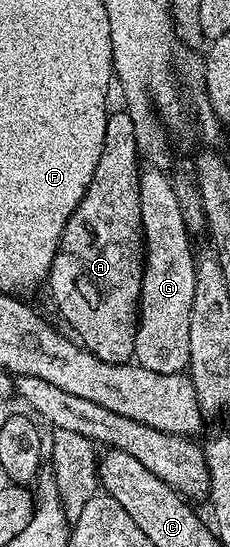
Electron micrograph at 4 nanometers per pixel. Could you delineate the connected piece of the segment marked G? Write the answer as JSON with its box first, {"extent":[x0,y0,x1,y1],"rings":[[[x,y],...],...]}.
{"extent":[134,166,196,374],"rings":[[[153,166],[147,167],[139,175],[140,214],[142,215],[142,238],[146,246],[146,265],[142,271],[142,302],[138,306],[138,329],[134,360],[144,370],[156,370],[156,374],[185,373],[190,366],[190,319],[192,318],[192,298],[196,294],[196,252],[190,249],[188,222],[180,210],[176,198],[174,181],[165,171]]]}

